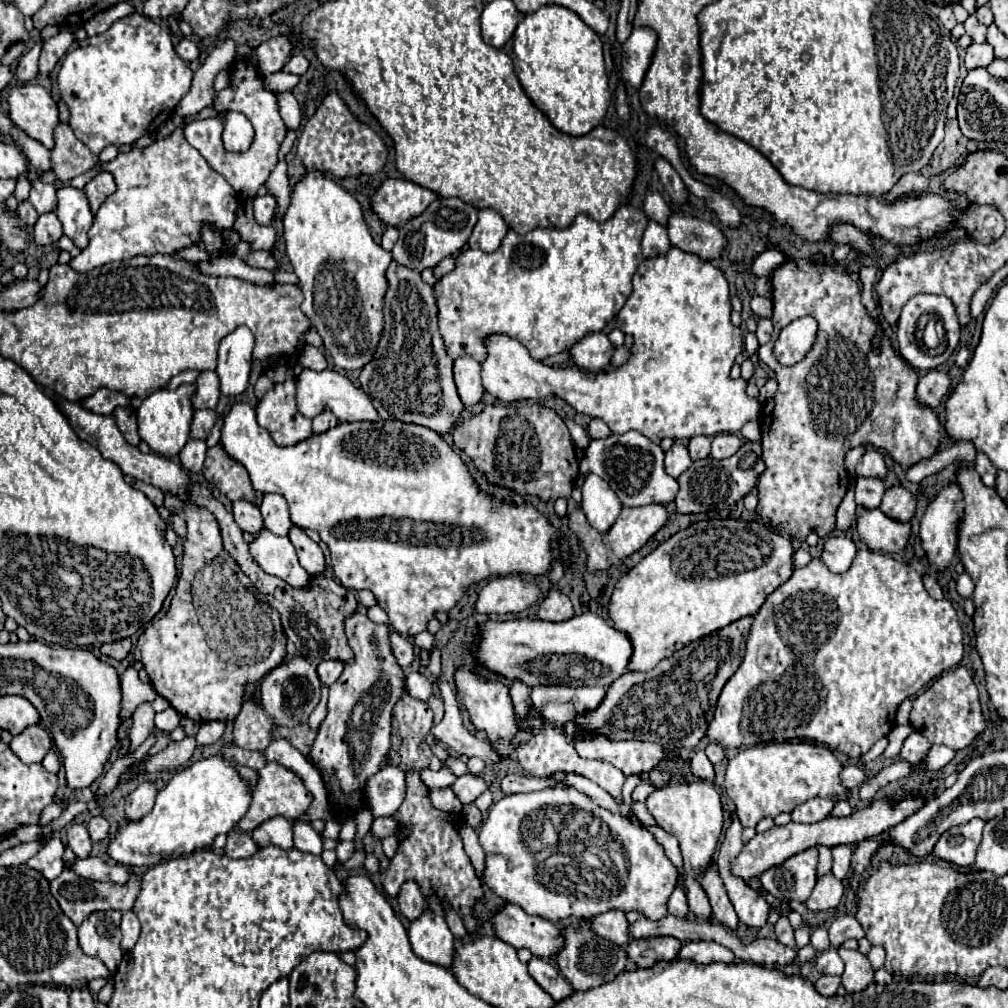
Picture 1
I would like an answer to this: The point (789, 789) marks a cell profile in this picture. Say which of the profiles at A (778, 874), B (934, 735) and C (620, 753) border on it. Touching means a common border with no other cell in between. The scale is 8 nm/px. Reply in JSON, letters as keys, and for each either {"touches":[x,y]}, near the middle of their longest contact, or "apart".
{"A":"apart","B":"apart","C":"apart"}

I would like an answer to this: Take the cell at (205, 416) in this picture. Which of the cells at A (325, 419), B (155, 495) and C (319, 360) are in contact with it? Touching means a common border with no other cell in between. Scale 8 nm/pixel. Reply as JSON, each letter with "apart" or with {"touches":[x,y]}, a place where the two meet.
{"A":"apart","B":"apart","C":"apart"}

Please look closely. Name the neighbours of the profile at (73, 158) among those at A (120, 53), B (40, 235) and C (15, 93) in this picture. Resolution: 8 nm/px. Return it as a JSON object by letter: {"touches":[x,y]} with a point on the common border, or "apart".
{"A":{"touches":[81,140]},"B":"apart","C":{"touches":[53,135]}}

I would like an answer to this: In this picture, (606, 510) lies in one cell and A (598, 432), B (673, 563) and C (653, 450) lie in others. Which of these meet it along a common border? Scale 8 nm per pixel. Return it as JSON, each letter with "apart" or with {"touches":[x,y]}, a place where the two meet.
{"A":"apart","B":"apart","C":{"touches":[609,486]}}

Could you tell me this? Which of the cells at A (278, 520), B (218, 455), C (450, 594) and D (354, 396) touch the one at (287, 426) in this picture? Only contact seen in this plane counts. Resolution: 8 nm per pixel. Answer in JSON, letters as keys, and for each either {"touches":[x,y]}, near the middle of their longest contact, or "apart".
{"A":"apart","B":"apart","C":{"touches":[271,436]},"D":{"touches":[296,402]}}

